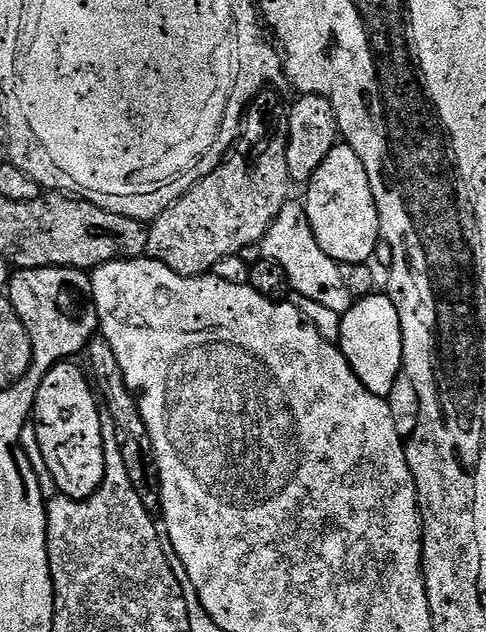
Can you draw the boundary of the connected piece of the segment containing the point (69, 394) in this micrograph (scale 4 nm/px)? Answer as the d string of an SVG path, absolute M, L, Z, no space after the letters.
M64 361L57 364L41 381L41 389L37 393L35 410L33 412L33 427L35 423L35 443L39 446L39 455L55 482L55 487L64 499L87 499L101 485L105 477L105 449L101 437L101 407L97 402L96 392L89 382L89 375L78 362Z

